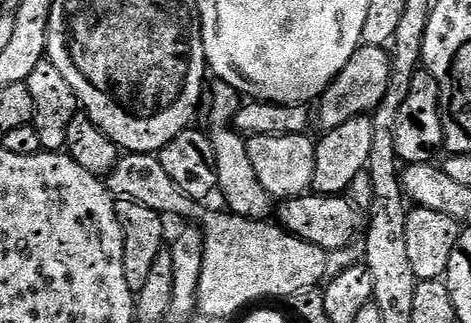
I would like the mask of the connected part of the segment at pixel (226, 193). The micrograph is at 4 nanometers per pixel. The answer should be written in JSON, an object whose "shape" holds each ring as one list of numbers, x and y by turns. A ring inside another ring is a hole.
{"shape":[[214,79,208,87,208,103,209,99,210,127,208,126,208,134,212,153,216,153,217,194,222,195,223,201,226,202,223,203,225,210,231,215,259,221,269,220,276,207,275,200,268,193,268,189,260,185,260,177,256,177,256,169,252,169,252,157,248,157,246,139,232,126,234,114,243,105,243,96,223,79]]}

